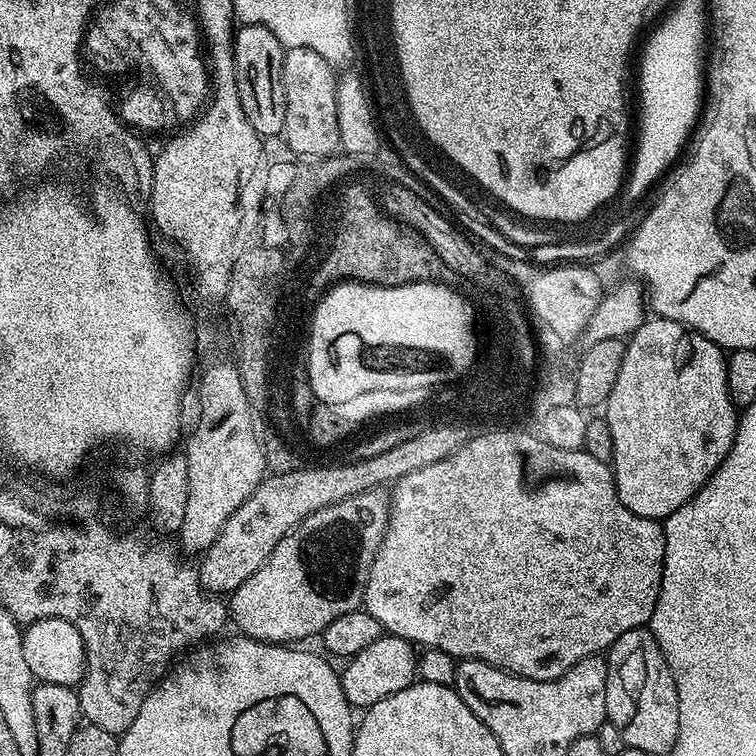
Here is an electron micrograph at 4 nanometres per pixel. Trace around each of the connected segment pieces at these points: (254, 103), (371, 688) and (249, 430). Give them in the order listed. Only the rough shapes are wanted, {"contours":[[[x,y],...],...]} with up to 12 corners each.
{"contours":[[[235,33],[238,98],[262,138],[284,131],[283,44]],[[382,634],[347,657],[340,685],[367,710],[417,683],[417,649]],[[215,364],[188,436],[180,544],[203,554],[266,477],[248,392]]]}

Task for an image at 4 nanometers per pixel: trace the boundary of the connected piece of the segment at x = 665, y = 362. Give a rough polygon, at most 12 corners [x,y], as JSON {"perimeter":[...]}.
{"perimeter":[[673,320],[606,401],[618,498],[665,521],[736,437],[725,349]]}

